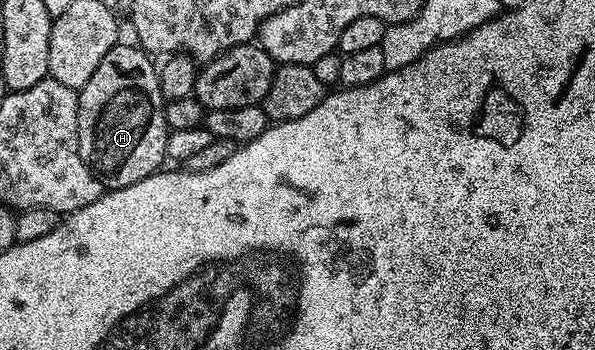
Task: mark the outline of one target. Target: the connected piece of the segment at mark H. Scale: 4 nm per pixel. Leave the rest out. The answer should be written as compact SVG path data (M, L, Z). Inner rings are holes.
M117 44L102 56L94 76L80 87L78 104L78 148L86 165L108 190L126 188L146 176L155 174L166 162L166 140L170 133L164 115L165 98L159 88L158 66L139 45Z

